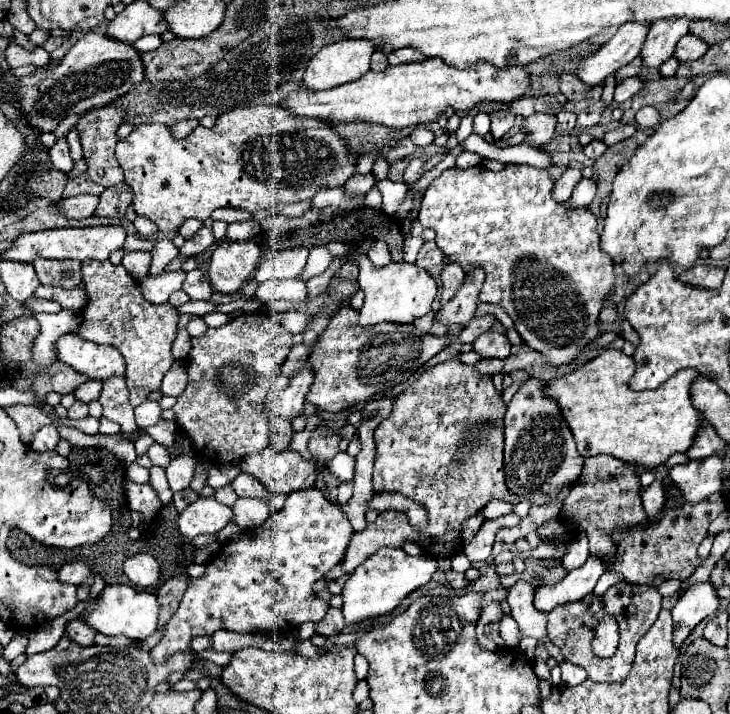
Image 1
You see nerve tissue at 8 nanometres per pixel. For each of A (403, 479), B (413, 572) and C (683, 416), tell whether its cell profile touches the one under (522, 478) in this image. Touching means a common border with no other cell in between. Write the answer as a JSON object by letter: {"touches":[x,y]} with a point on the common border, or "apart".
{"A":{"touches":[504,464]},"B":"apart","C":{"touches":[565,420]}}

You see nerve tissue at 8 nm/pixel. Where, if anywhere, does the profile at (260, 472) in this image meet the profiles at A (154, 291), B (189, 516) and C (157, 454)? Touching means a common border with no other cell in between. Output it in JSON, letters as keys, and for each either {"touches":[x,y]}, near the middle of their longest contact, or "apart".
{"A":"apart","B":"apart","C":"apart"}

